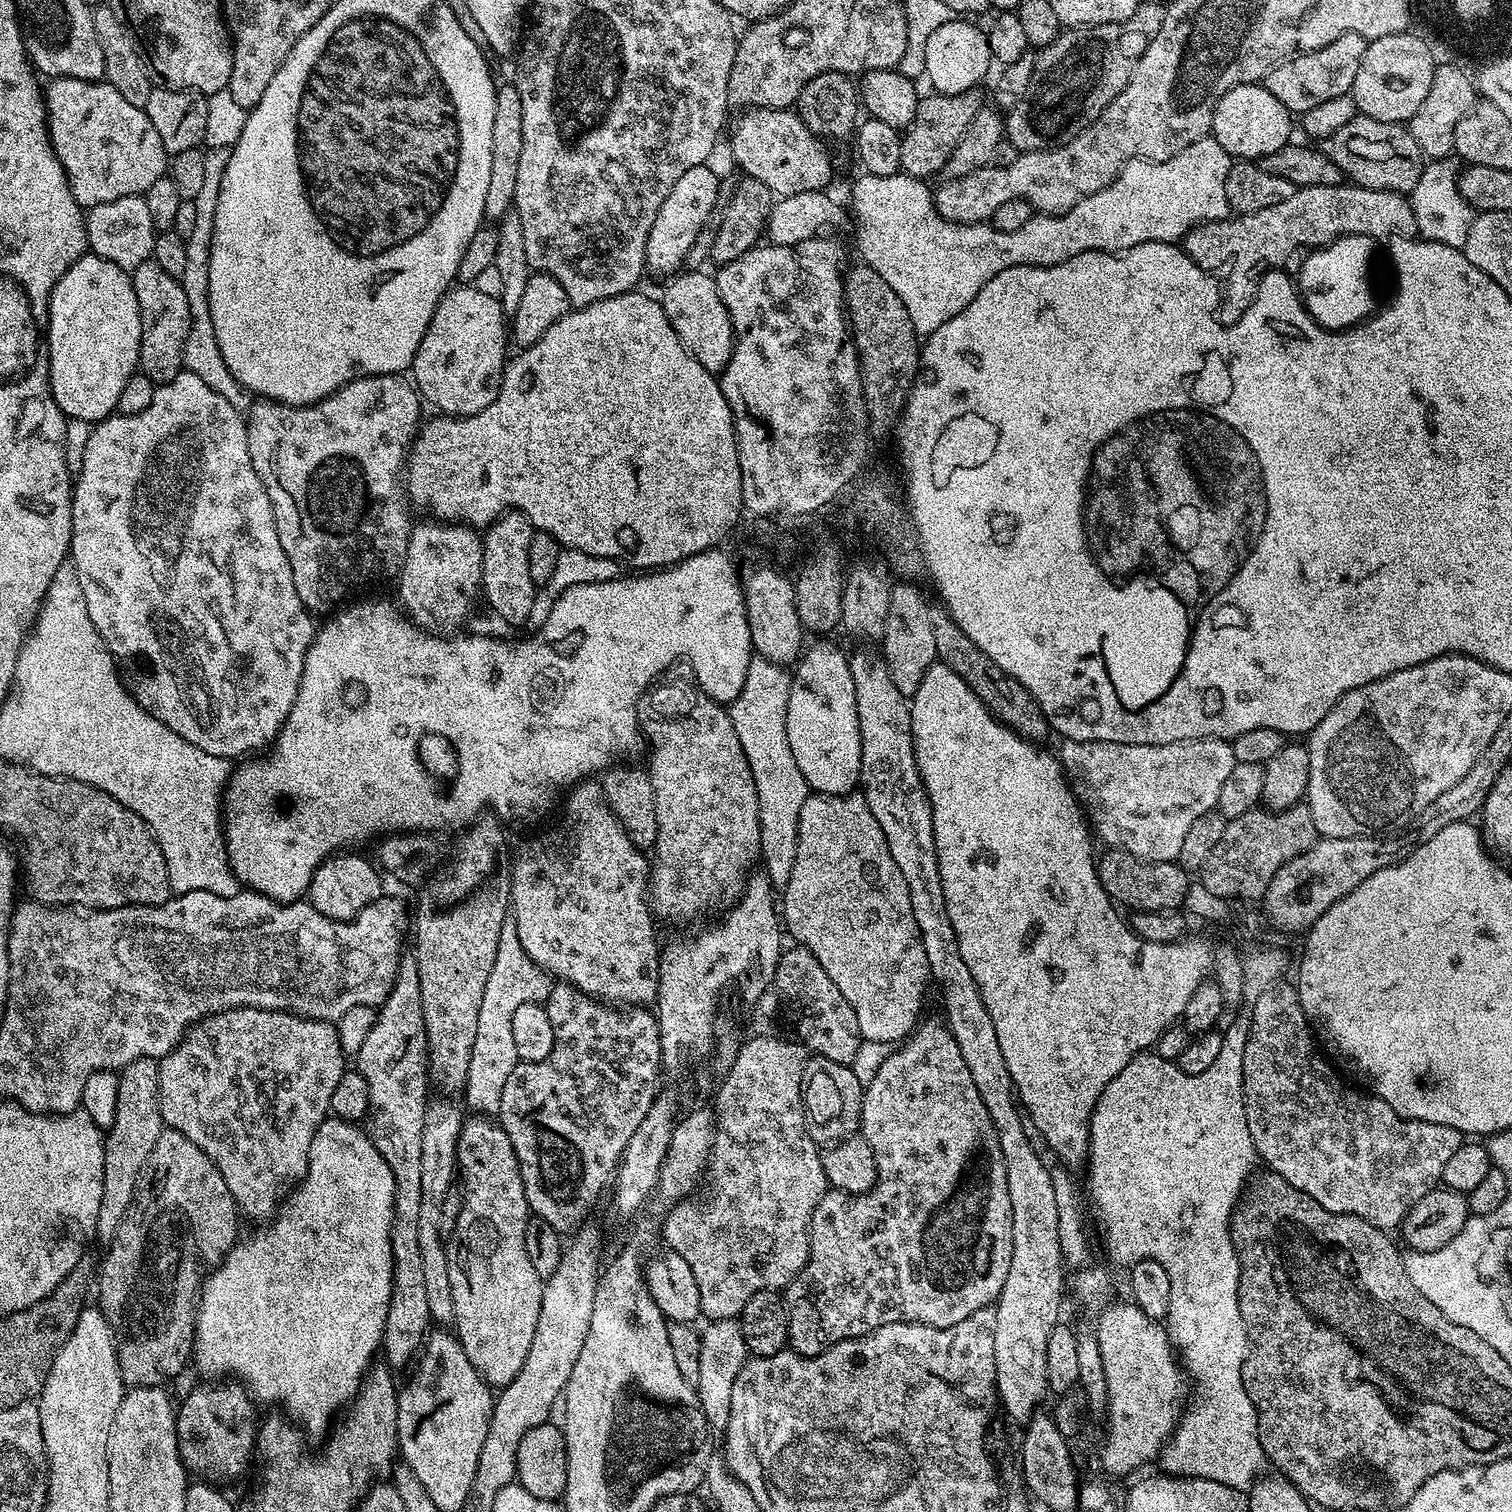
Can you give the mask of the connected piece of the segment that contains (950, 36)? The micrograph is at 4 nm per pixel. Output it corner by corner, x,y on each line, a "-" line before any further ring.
953,18
948,20
926,41
926,80
933,84
935,91
940,94
952,95
958,92
971,91
976,83
988,72
988,67
993,67
992,51
988,45
988,37
983,27
971,24
968,18

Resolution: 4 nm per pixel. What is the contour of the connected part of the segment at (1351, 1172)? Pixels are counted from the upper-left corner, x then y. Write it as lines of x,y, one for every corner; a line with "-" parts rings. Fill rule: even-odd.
1284,983
1270,985
1250,1004
1252,1025
1242,1062
1242,1078
1246,1126
1250,1126
1256,1155
1268,1163
1267,1171
1277,1172
1290,1186
1310,1194
1318,1206
1326,1206
1331,1212
1354,1214
1370,1222
1370,1226
1399,1229
1410,1206
1437,1187
1443,1167
1462,1143
1462,1133
1438,1122
1407,1120
1382,1102
1382,1098
1344,1084
1345,1077
1325,1059
1314,1039
1295,983

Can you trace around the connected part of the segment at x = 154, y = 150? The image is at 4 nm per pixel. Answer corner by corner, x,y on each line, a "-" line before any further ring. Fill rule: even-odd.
56,78
46,88
48,136
62,162
70,190
87,210
114,198
143,196
170,168
170,153
162,146
154,122
106,82

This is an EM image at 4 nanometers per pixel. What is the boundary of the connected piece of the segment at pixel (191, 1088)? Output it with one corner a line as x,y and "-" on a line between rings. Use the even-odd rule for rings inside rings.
231,1008
225,1012
216,1012
212,1016
206,1016
204,1019
196,1021
196,1023
185,1032
184,1039
173,1048
171,1054
163,1057
163,1059
159,1061
160,1077
158,1078
158,1090
160,1091
160,1117
164,1119
165,1125
167,1125
171,1131
186,1134
186,1138
190,1138
190,1142
194,1142
194,1146
198,1146
198,1150
202,1150
202,1154
209,1156
214,1162
216,1169
222,1174
224,1184
230,1186
230,1194
236,1200
237,1209
239,1209
243,1215
245,1212
246,1215
253,1216
254,1219
260,1220
256,1222
264,1222
277,1211
278,1201
281,1199
280,1183
282,1183
283,1180
292,1180
291,1182
303,1180
306,1170
308,1169
308,1155
310,1154
310,1146
314,1142
314,1134
318,1130
320,1123
323,1122
323,1120
329,1119
332,1099
334,1098
334,1086
338,1086
338,1078
342,1078
342,1074
346,1071
346,1064
344,1063
346,1063
346,1057
340,1045
340,1038
336,1033
335,1023
327,1020
309,1020
307,1016
297,1016
295,1012
290,1011
271,1012
265,1008

